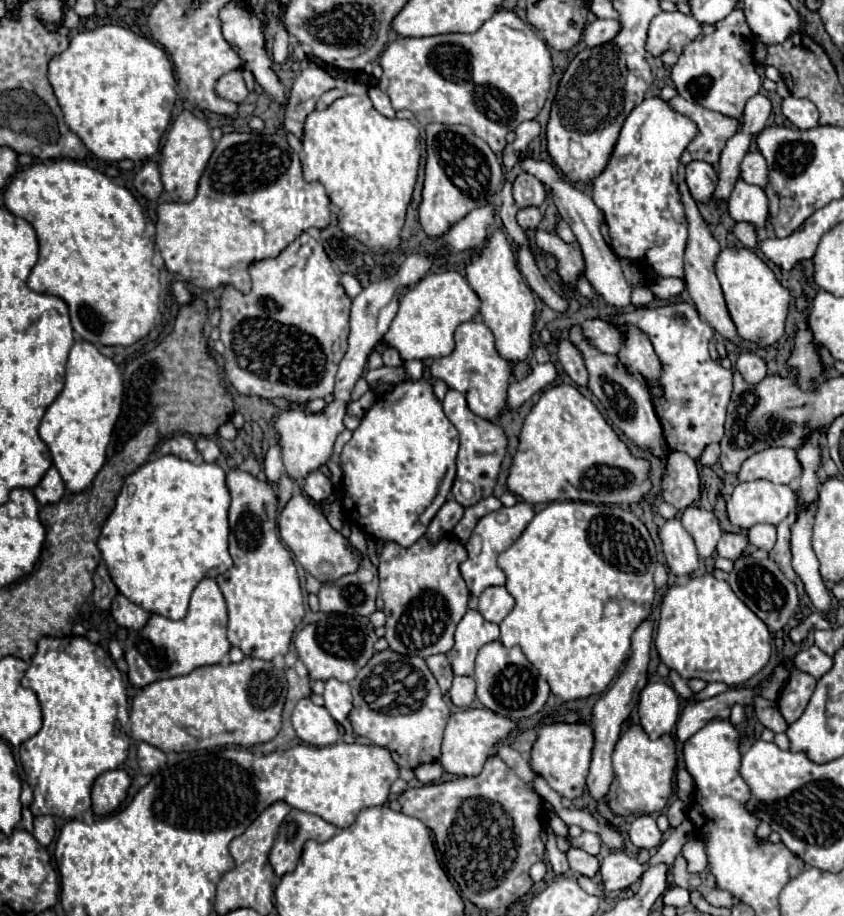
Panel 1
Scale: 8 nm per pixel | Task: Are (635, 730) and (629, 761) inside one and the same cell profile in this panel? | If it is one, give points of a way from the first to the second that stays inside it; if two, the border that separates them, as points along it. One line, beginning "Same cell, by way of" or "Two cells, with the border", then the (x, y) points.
Same cell, by way of (632, 746)

